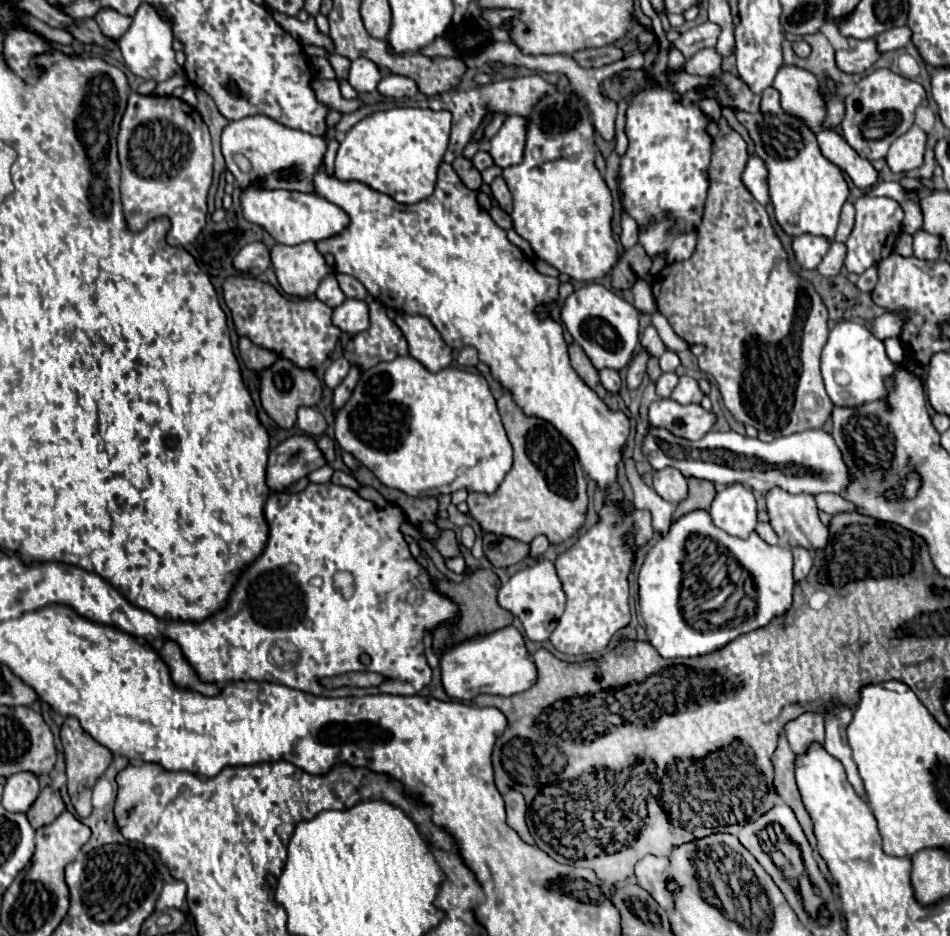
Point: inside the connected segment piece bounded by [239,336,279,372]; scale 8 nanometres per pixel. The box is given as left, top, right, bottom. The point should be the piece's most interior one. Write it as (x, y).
(255, 357)

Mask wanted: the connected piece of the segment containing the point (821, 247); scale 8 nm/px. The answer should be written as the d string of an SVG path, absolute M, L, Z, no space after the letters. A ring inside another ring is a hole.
M797 236L793 240L795 258L803 270L815 270L827 250L829 250L829 240L821 236Z

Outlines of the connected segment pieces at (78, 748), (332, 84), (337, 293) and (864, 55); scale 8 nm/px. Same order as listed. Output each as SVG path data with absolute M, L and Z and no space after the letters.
M67 718L61 726L61 744L63 744L63 752L65 752L65 774L67 774L67 792L69 798L77 810L77 814L81 818L91 814L91 788L95 784L95 780L107 770L107 766L111 764L111 752L101 746L99 742L95 742L79 724L77 718Z
M313 80L311 82L311 88L317 96L317 100L327 106L329 110L337 110L341 114L351 114L351 112L357 112L363 104L363 100L355 98L355 100L345 100L339 92L339 82L335 80Z
M333 274L327 276L327 278L319 284L315 296L317 296L321 302L325 302L327 306L331 306L331 308L337 308L337 306L347 298L347 296L341 292L341 288L339 288L339 284L337 284L337 280L335 280Z
M849 38L849 48L835 52L837 68L845 74L861 74L867 68L871 68L877 58L879 58L879 52L873 44L873 38L871 40Z

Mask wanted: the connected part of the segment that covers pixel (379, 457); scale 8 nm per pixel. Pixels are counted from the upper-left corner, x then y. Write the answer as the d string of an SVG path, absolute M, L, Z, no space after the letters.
M399 356L393 362L381 362L375 368L367 370L361 374L353 396L349 398L349 404L345 404L345 408L341 408L341 412L337 412L335 416L335 438L339 442L339 446L353 454L363 466L367 466L385 486L389 488L397 488L409 496L441 496L441 494L453 494L457 490L467 490L467 492L479 492L479 494L493 494L499 484L503 482L503 478L507 476L507 472L513 466L513 448L511 442L507 440L505 428L501 424L497 406L495 406L495 398L487 386L487 380L481 374L475 372L467 372L467 370L459 370L459 368L445 368L437 374L429 372L421 362L417 362L411 356Z

